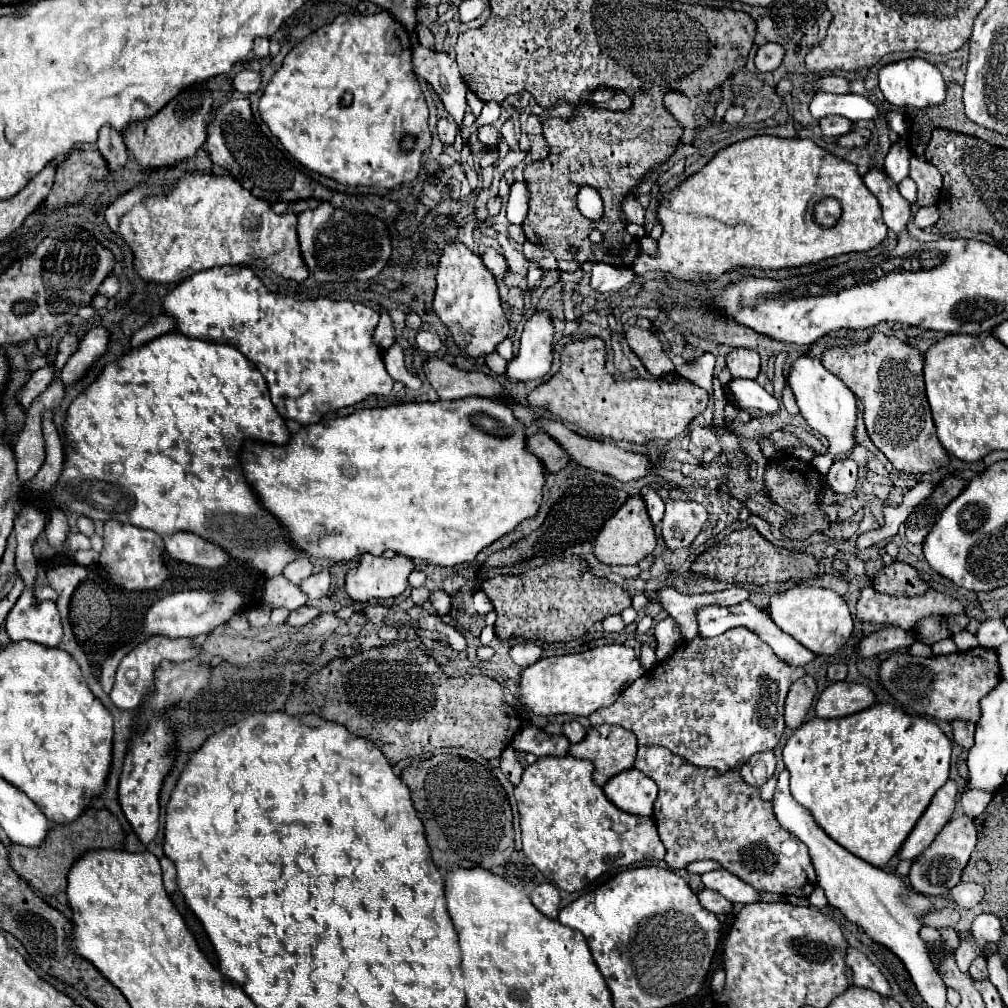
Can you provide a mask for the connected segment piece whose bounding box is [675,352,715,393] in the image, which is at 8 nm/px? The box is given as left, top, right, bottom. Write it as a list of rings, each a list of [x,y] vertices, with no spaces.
[[[706,352],[702,356],[693,359],[692,362],[691,364],[684,363],[676,366],[675,371],[710,393],[713,386],[715,357],[711,353]]]

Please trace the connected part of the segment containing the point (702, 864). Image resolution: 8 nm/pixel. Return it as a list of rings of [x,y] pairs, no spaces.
[[[696,861],[696,863],[688,863],[686,865],[686,871],[688,873],[698,873],[698,875],[702,875],[702,873],[706,873],[706,871],[710,871],[710,869],[718,869],[720,865],[716,865],[714,861]]]

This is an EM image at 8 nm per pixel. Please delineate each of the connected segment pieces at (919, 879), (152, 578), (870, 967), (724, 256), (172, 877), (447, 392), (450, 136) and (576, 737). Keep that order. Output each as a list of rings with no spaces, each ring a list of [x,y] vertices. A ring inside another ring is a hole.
[[[962,815],[962,817],[946,823],[946,827],[936,835],[932,845],[914,859],[910,873],[908,873],[912,889],[918,893],[924,893],[924,895],[948,893],[954,885],[960,883],[960,875],[962,875],[974,847],[976,847],[976,827],[970,817]]]
[[[106,521],[104,523],[104,549],[100,553],[100,565],[106,569],[110,579],[128,589],[128,591],[144,591],[154,589],[164,583],[168,577],[168,569],[164,565],[164,541],[154,531],[138,529],[130,523]]]
[[[848,947],[846,951],[846,965],[852,969],[852,979],[856,987],[864,987],[864,989],[872,989],[880,995],[890,995],[890,983],[886,981],[886,977],[882,975],[882,971],[868,961],[868,957],[852,947]]]
[[[774,135],[750,137],[718,151],[706,167],[662,197],[658,207],[658,221],[664,225],[664,233],[658,239],[658,255],[650,257],[640,253],[632,265],[634,273],[642,275],[646,271],[660,269],[672,277],[680,277],[692,283],[716,279],[736,265],[784,269],[844,253],[868,251],[878,247],[888,233],[888,227],[882,219],[882,207],[862,183],[854,163],[828,153],[810,139],[782,139]],[[828,195],[842,203],[842,217],[836,227],[824,229],[814,223],[812,209],[816,201]]]
[[[160,857],[160,865],[162,865],[162,873],[164,873],[164,887],[168,893],[176,891],[176,869],[174,863],[168,857]]]
[[[430,357],[424,361],[424,373],[438,397],[444,401],[470,395],[498,397],[500,393],[504,393],[502,385],[490,375],[482,371],[462,371],[438,357]]]
[[[440,119],[438,121],[438,137],[440,137],[442,145],[452,145],[456,139],[456,133],[458,133],[458,127],[452,119]]]
[[[568,721],[568,723],[564,723],[564,735],[572,743],[580,743],[584,739],[584,735],[586,735],[586,729],[578,721]]]

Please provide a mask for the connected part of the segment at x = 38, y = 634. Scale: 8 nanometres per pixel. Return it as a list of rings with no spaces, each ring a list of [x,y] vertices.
[[[30,587],[22,591],[20,599],[12,607],[12,611],[8,613],[4,629],[6,629],[6,633],[10,635],[10,639],[14,643],[28,639],[28,641],[34,641],[34,643],[40,643],[40,645],[46,645],[46,647],[58,647],[58,643],[62,641],[62,623],[60,623],[60,615],[58,615],[56,603],[54,601],[42,601],[40,603],[34,597]]]

